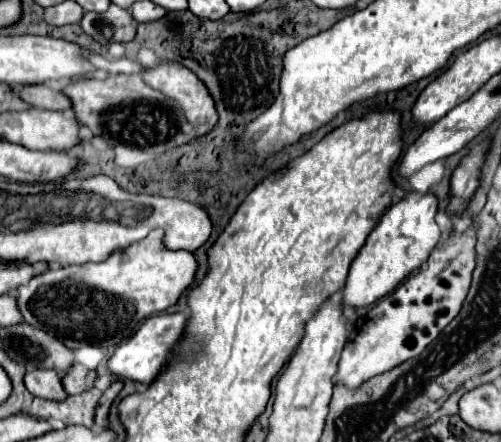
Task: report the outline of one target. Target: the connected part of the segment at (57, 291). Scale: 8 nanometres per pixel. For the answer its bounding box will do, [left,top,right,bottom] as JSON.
[16,229,198,349]

